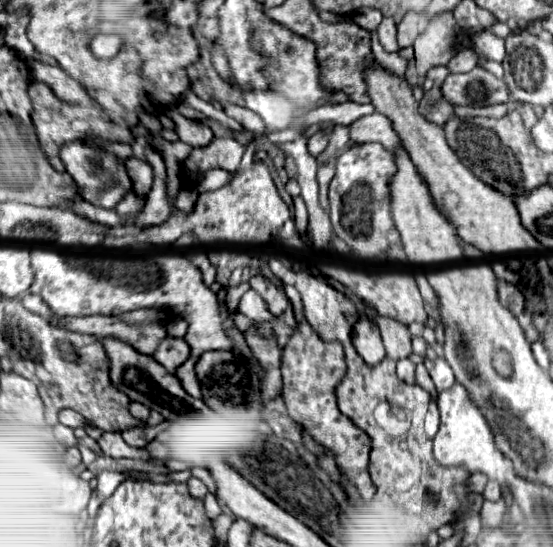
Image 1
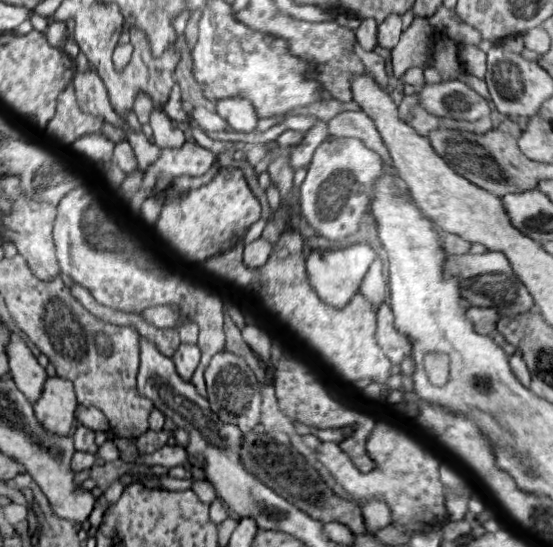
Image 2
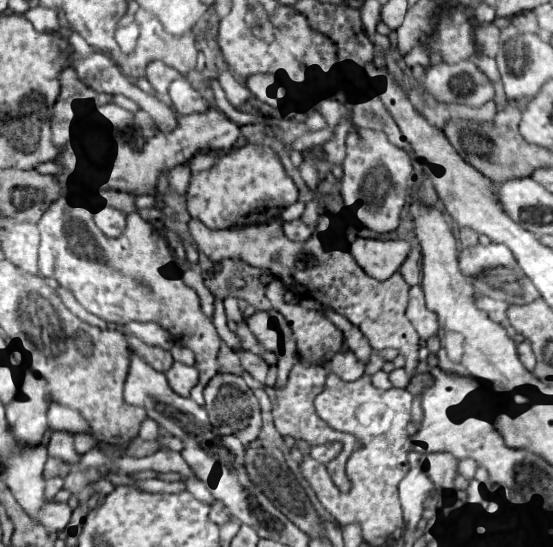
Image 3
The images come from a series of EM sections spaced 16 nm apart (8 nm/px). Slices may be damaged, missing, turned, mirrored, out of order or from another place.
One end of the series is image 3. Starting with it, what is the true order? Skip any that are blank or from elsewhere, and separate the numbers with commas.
3, 2, 1

